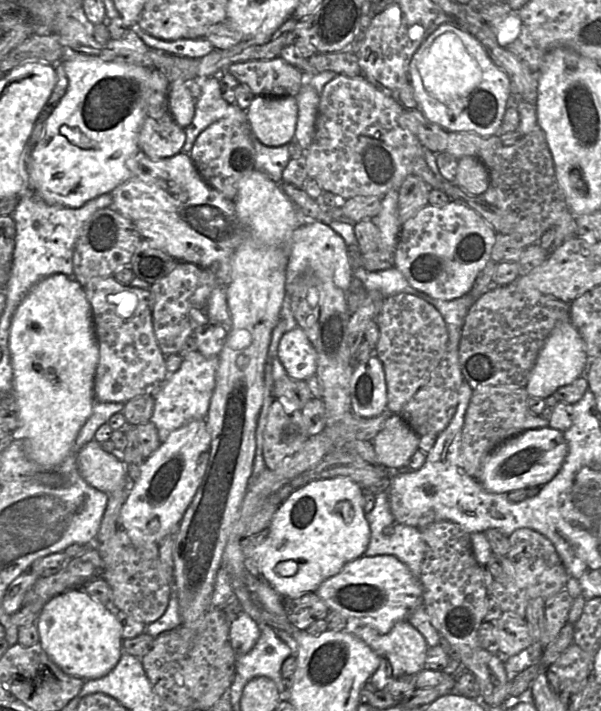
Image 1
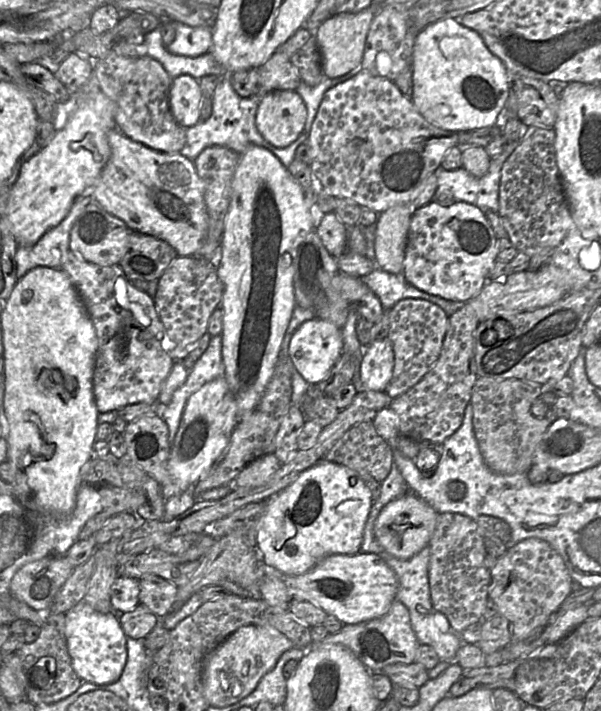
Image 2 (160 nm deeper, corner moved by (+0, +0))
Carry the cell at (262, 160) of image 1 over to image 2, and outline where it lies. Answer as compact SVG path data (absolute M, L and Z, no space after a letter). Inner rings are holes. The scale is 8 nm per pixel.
M229 76L222 77L222 80L215 88L211 101L212 113L210 117L205 121L199 121L197 124L185 128L186 142L179 153L193 162L205 148L210 146L224 146L241 154L249 146L256 145L268 149L287 168L295 159L295 151L298 146L306 143L308 139L307 134L303 131L293 143L285 148L278 148L267 142L255 125L258 103L250 97L240 97L233 89Z

